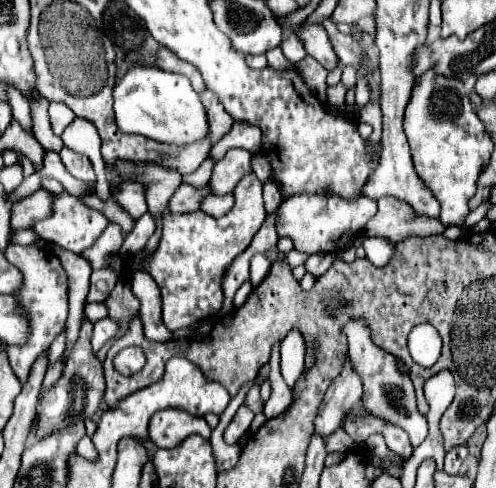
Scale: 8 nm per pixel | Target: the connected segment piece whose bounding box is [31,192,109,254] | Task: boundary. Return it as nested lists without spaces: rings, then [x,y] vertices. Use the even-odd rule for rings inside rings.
[[[63,192],[59,196],[53,196],[53,204],[51,204],[53,214],[49,218],[43,218],[41,222],[33,224],[31,230],[45,242],[53,242],[59,244],[65,250],[71,250],[75,254],[81,254],[83,250],[87,250],[89,246],[93,246],[93,242],[101,236],[101,232],[107,228],[109,220],[93,208],[87,208],[85,204],[79,202],[79,198],[71,196],[69,192]]]

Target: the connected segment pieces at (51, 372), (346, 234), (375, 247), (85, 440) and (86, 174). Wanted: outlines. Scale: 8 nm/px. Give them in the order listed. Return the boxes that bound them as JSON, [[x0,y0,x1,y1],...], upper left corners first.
[[43,356,63,390],[277,194,377,252],[363,238,395,268],[77,435,97,460],[59,148,95,184]]

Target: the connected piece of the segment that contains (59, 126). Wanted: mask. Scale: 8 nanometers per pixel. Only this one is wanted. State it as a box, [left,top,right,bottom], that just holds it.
[49,102,75,136]

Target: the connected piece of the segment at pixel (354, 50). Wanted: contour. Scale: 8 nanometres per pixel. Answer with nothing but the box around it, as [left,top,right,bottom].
[321,18,361,68]

